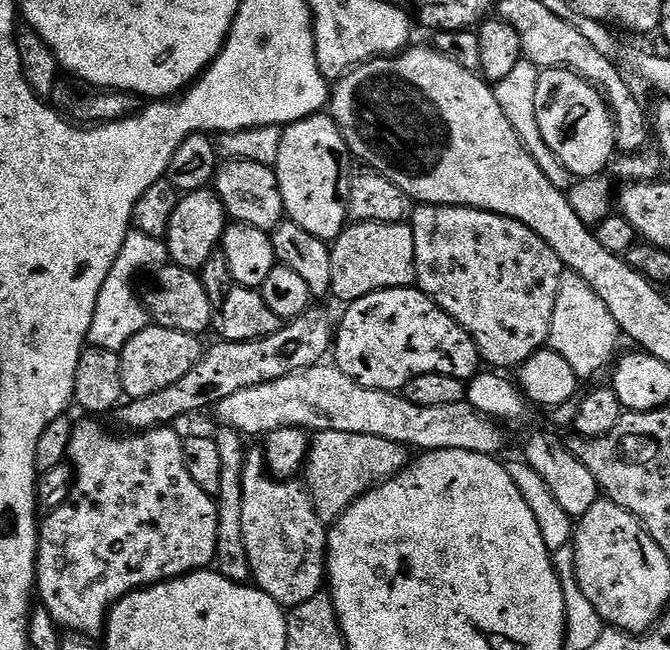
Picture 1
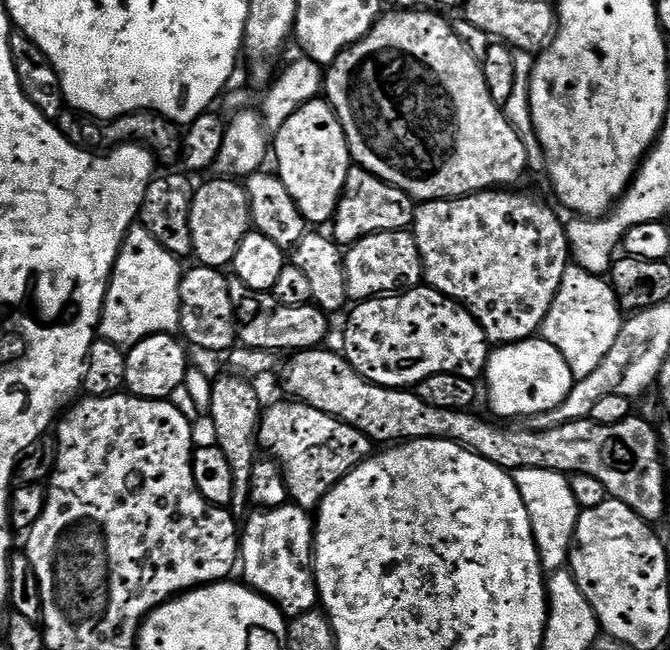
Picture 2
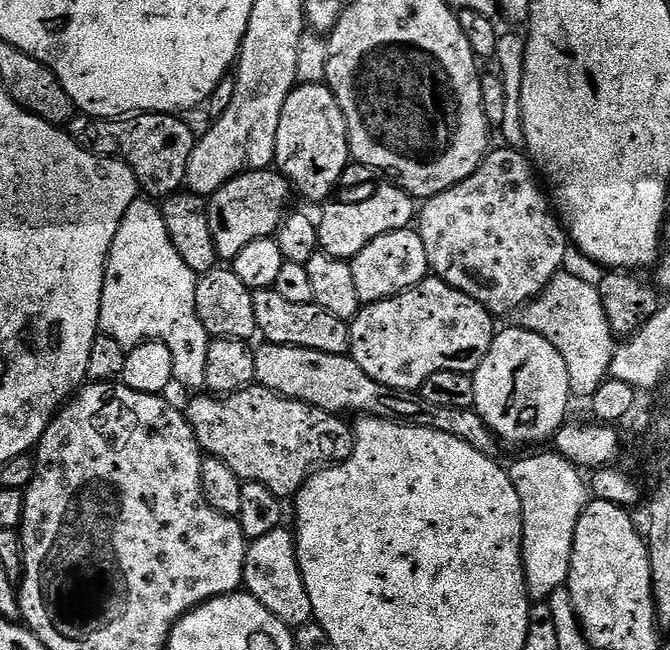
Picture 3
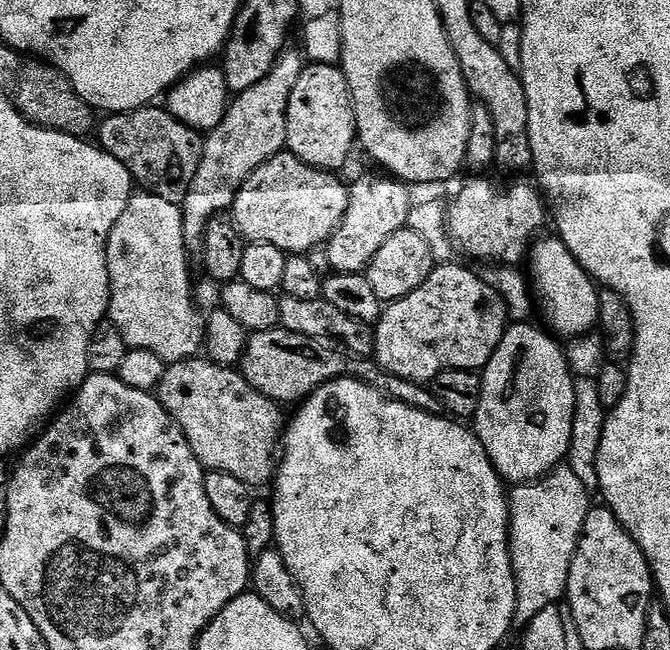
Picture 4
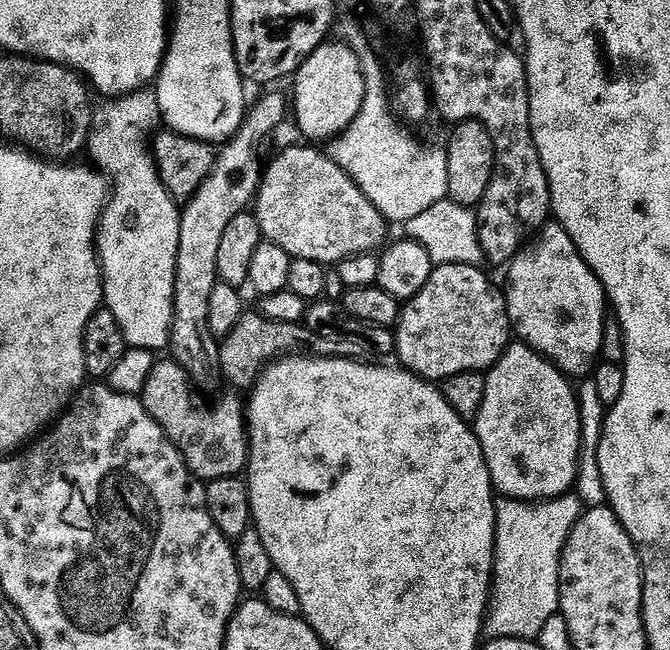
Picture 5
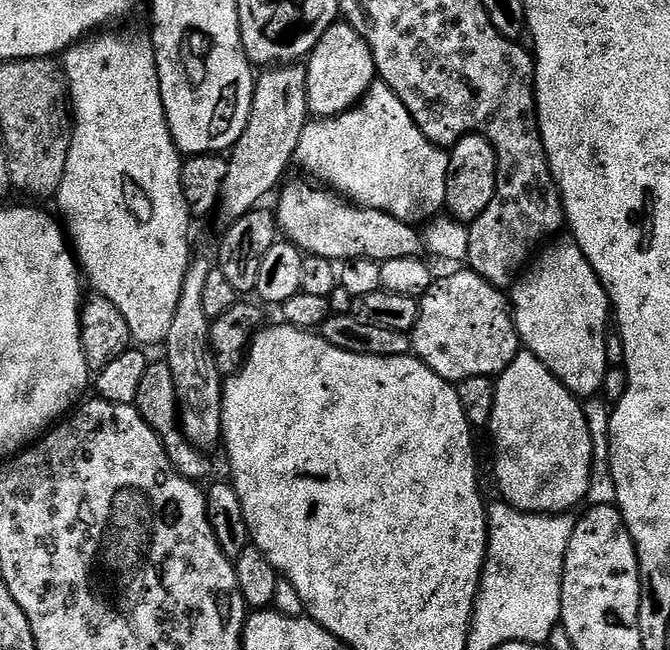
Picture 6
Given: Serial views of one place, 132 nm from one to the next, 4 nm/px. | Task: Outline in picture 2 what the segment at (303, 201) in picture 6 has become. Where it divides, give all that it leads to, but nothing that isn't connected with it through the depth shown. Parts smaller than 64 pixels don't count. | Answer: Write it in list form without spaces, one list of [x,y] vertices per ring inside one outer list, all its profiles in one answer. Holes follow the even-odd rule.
[[[215,178],[196,188],[190,206],[192,256],[201,268],[227,269],[238,250],[238,242],[250,231],[248,189],[232,178]]]

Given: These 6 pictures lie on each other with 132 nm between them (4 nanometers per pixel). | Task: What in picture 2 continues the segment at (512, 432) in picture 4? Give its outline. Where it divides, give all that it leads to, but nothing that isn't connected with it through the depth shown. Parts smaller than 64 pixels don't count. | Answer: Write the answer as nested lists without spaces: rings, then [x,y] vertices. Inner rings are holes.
[[[543,338],[493,347],[488,353],[483,379],[488,380],[491,415],[505,416],[508,422],[519,421],[516,420],[519,416],[527,418],[554,410],[570,394],[574,383],[566,358]]]

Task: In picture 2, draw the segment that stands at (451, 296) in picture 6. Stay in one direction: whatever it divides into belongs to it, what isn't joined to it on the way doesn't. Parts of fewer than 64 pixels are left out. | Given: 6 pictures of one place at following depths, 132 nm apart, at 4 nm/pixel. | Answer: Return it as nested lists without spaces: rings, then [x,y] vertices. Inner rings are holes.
[[[427,286],[419,288],[410,288],[399,294],[391,296],[382,296],[375,300],[362,300],[355,305],[356,308],[352,313],[349,311],[348,325],[344,328],[344,348],[342,347],[342,354],[350,362],[350,366],[358,374],[362,374],[362,378],[366,378],[375,384],[381,384],[383,388],[407,388],[411,389],[413,386],[421,384],[426,378],[430,378],[430,374],[442,374],[449,372],[450,374],[458,374],[462,378],[475,381],[477,378],[483,377],[484,367],[488,364],[488,353],[490,345],[486,334],[482,330],[482,326],[478,326],[478,322],[463,308],[463,306],[456,300],[452,300],[446,294],[442,294],[438,290]]]

